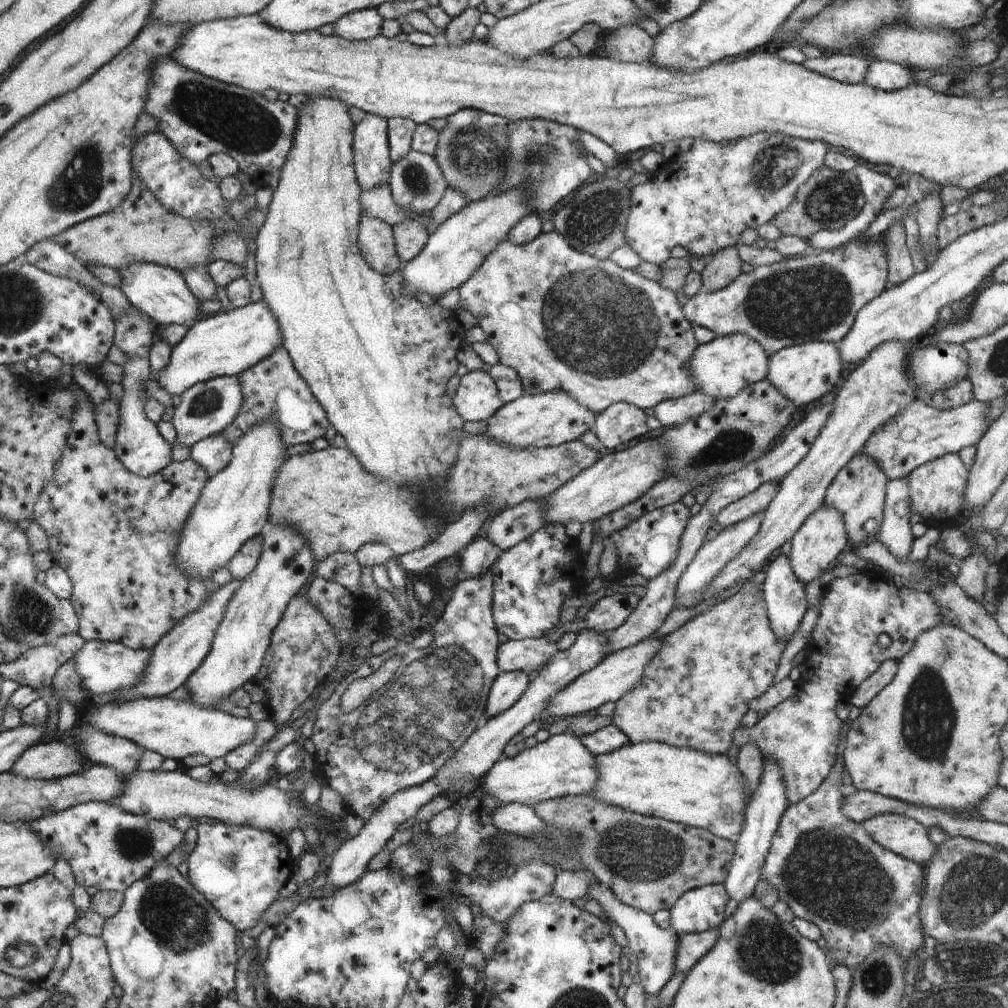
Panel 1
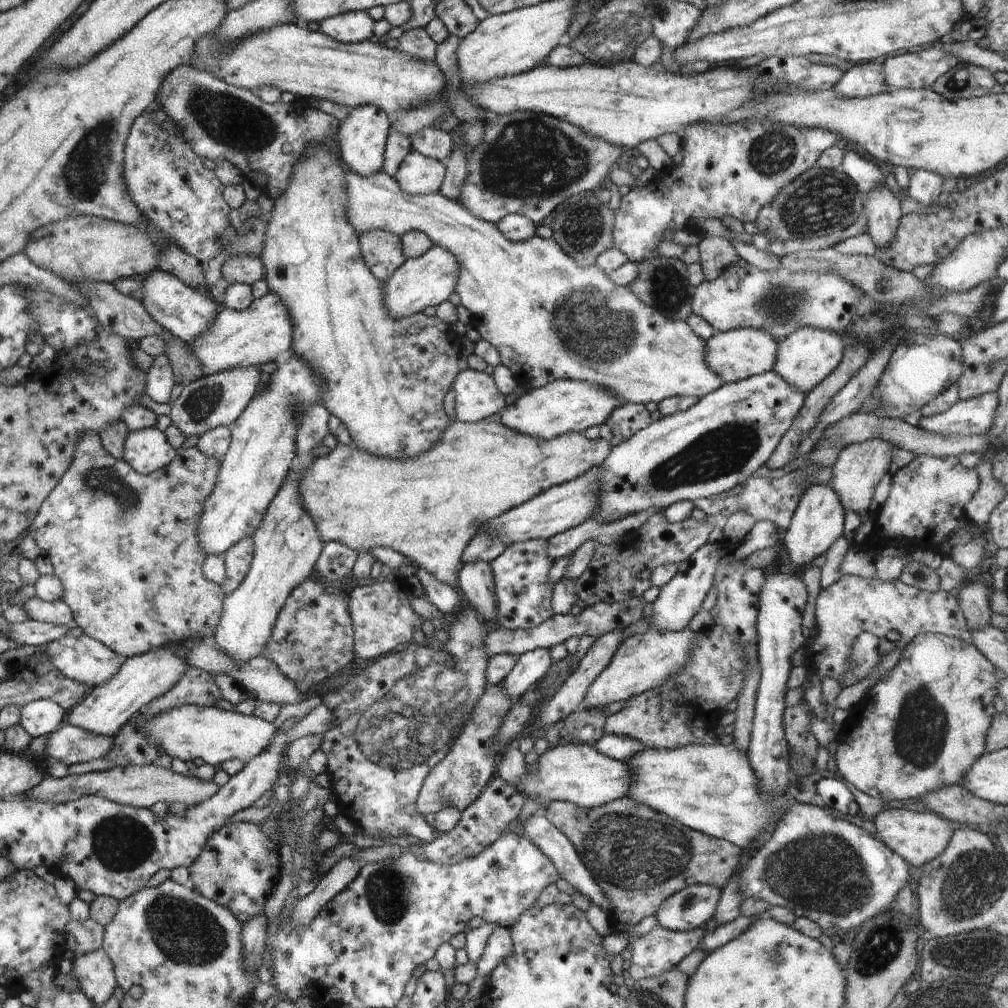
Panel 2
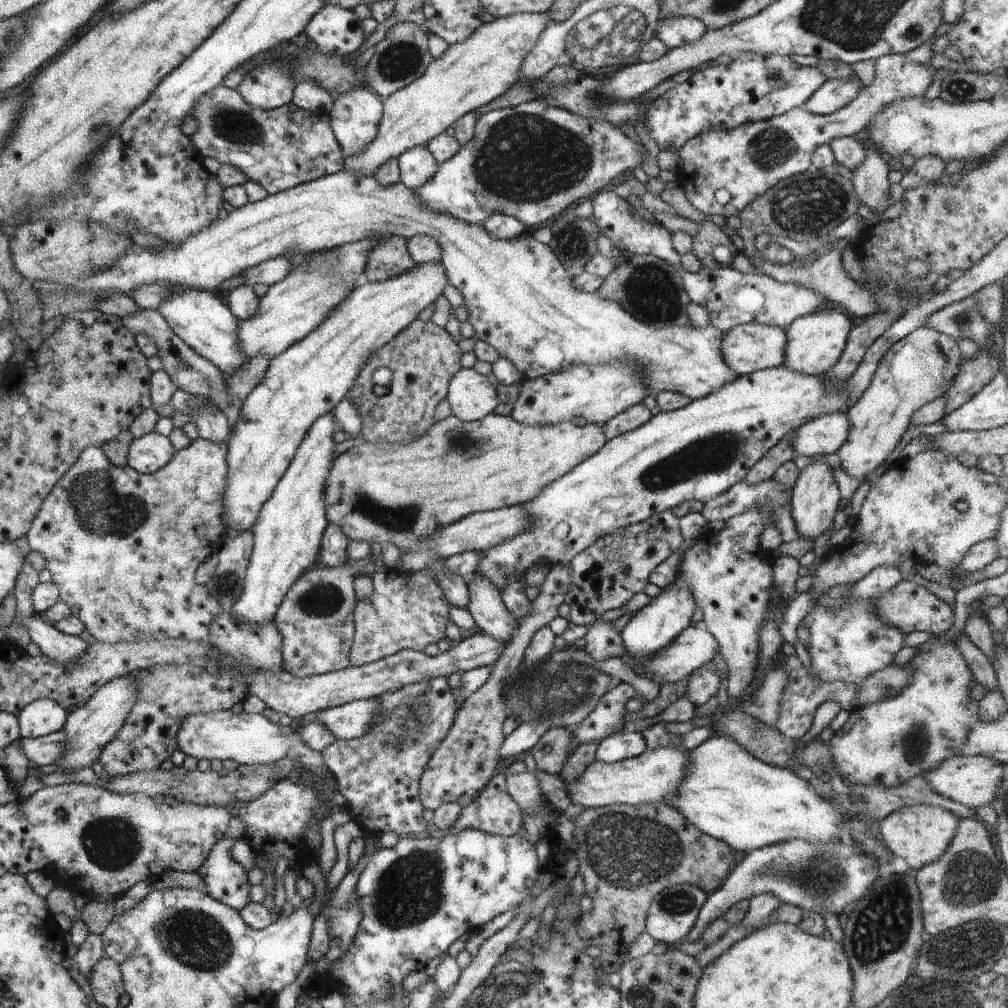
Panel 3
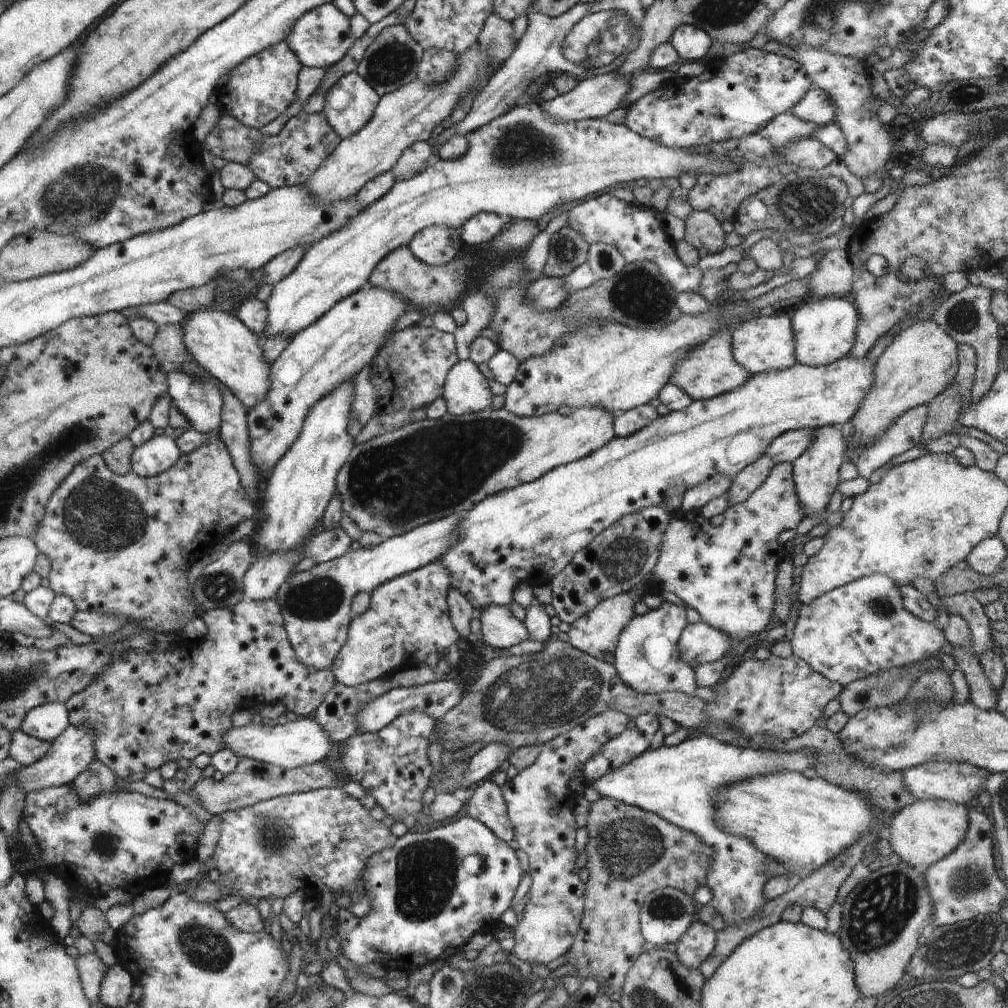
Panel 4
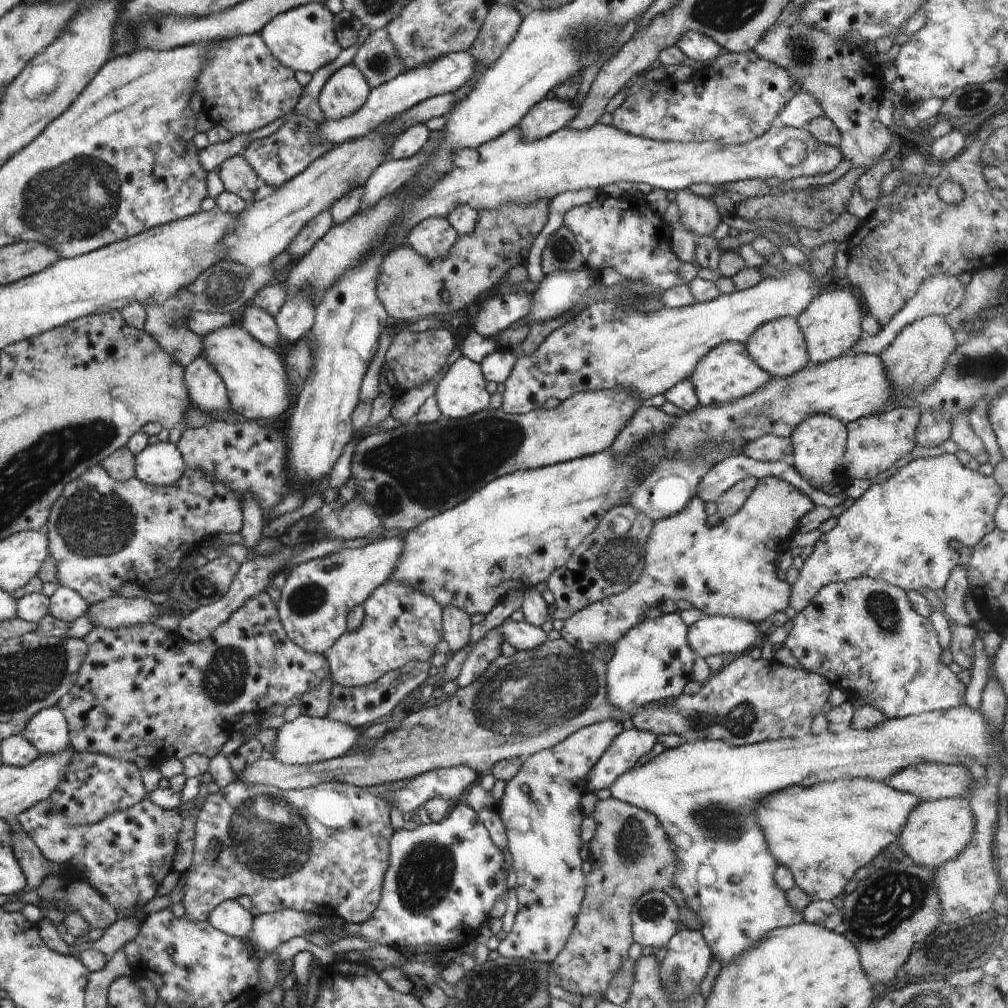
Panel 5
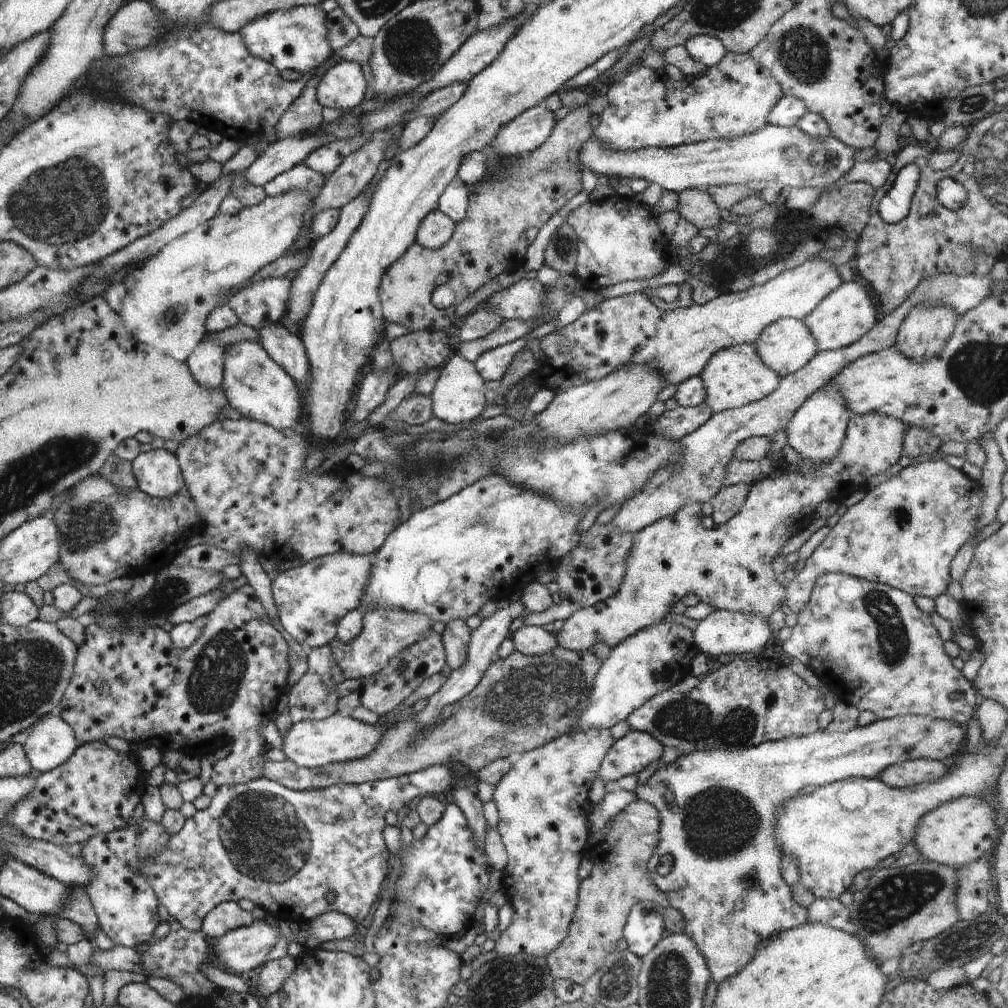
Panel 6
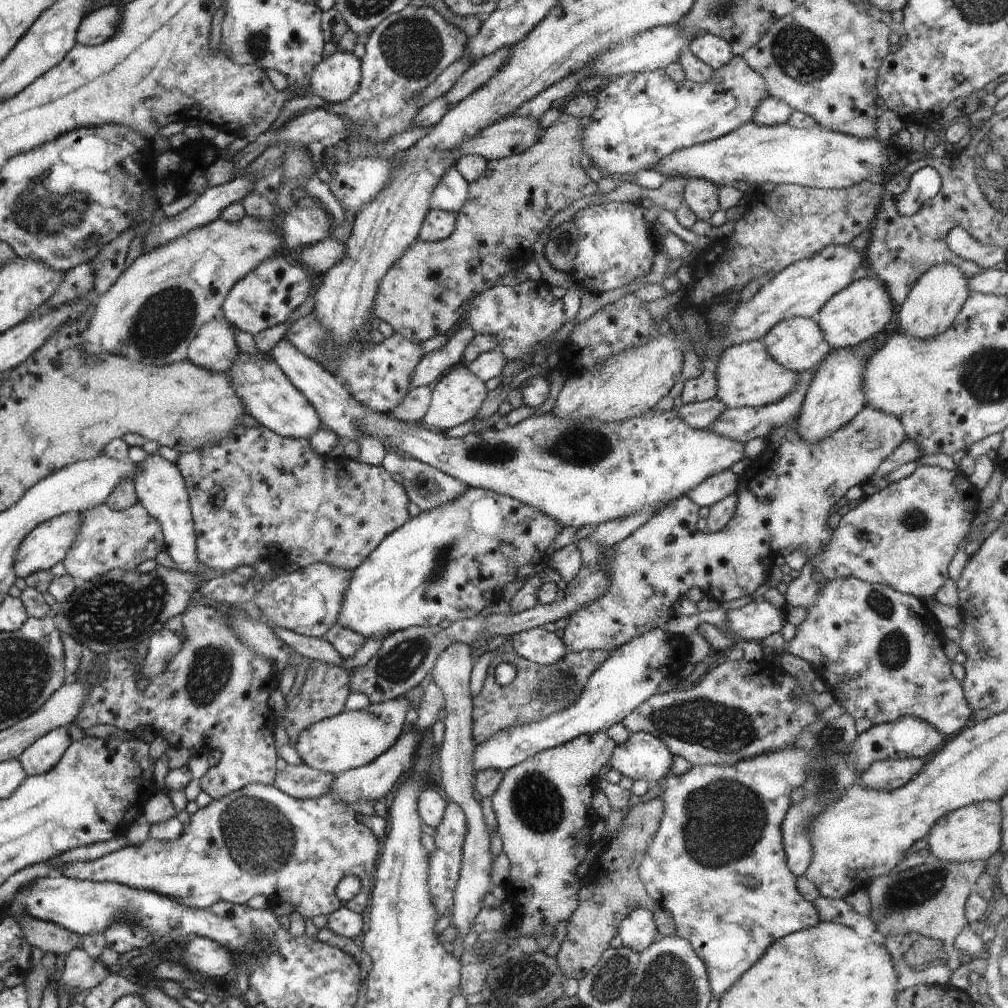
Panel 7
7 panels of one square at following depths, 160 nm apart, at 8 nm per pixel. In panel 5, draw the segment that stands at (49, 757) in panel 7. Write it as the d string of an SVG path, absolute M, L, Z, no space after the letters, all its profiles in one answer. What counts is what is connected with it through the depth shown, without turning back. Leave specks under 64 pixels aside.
M57 705L40 711L21 735L39 750L40 755L56 754L70 746L71 742L67 717Z

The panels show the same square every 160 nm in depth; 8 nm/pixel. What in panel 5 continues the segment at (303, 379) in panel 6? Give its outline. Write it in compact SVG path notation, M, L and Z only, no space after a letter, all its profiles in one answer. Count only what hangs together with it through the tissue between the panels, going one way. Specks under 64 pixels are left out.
M252 304L246 305L243 313L243 326L260 344L278 351L279 336L278 327L273 317L263 308Z

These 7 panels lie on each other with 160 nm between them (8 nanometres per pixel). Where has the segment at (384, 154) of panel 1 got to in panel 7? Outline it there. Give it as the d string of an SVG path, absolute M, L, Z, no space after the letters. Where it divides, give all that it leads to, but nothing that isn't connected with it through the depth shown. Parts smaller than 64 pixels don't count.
M336 50L327 59L324 58L314 70L310 80L311 94L324 98L326 103L338 104L347 101L359 87L361 81L361 61L353 55Z

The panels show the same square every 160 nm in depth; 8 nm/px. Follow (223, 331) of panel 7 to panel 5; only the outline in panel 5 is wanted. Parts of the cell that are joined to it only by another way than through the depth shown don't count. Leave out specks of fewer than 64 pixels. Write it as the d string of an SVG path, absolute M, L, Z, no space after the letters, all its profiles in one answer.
M203 356L196 357L184 369L183 381L193 408L214 414L217 420L236 423L226 382Z

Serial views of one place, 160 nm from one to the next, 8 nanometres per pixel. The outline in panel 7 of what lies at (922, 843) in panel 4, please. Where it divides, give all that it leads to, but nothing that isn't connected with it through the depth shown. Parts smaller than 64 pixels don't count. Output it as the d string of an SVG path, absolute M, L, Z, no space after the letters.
M983 801L967 804L941 816L936 824L933 824L932 830L926 838L929 844L928 851L930 855L945 861L985 862L999 851L1002 844L1001 820L1002 811L997 802Z

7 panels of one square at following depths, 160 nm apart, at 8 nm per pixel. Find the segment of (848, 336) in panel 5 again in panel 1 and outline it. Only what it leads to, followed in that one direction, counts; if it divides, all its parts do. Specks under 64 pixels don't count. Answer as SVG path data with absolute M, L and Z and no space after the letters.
M812 341L783 348L769 356L766 379L797 406L808 406L836 386L842 374L842 359L837 345L824 341Z

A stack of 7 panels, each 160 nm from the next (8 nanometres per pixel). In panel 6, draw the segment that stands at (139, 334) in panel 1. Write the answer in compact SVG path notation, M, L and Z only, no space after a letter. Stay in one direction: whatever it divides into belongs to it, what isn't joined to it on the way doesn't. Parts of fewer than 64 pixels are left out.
M164 447L138 453L131 465L137 487L151 497L167 499L186 488L177 456Z

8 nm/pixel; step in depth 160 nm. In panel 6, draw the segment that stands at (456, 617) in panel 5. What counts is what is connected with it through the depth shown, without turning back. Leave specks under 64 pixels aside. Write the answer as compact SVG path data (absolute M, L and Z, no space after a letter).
M452 619L445 624L441 639L446 664L452 670L459 669L466 660L471 631L472 629L466 624L466 621L462 619Z

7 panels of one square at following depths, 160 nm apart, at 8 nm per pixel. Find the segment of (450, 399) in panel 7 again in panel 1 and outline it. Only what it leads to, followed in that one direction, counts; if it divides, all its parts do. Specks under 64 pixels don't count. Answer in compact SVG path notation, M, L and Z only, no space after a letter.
M468 371L464 376L460 377L456 394L453 396L453 403L464 421L487 421L494 416L499 408L502 408L505 402L499 397L497 386L486 371Z

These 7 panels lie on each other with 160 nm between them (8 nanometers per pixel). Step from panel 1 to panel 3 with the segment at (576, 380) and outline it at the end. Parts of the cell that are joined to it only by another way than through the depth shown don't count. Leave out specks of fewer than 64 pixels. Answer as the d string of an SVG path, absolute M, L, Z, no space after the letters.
M350 169L320 177L310 183L302 183L288 191L269 194L257 203L248 202L228 213L225 220L215 220L207 229L197 232L184 243L167 243L156 251L132 244L110 270L65 287L71 293L112 291L130 295L141 286L158 283L167 288L180 286L182 289L210 291L220 288L228 278L242 275L247 268L268 259L289 256L290 253L322 252L346 243L375 237L383 239L392 235L406 240L414 235L428 235L436 239L441 248L441 263L449 284L462 295L464 306L468 309L467 321L474 327L476 338L491 344L500 358L517 367L522 381L557 373L572 365L591 367L617 361L629 367L639 367L647 392L652 396L656 397L660 391L672 391L694 400L712 394L712 391L722 388L737 377L721 355L720 341L724 333L714 325L705 329L690 326L661 329L639 321L615 300L579 289L574 277L564 268L549 245L540 243L534 237L520 235L516 240L500 240L485 231L482 225L470 224L450 213L435 211L425 205L415 190L401 182L381 185L375 173L365 175Z

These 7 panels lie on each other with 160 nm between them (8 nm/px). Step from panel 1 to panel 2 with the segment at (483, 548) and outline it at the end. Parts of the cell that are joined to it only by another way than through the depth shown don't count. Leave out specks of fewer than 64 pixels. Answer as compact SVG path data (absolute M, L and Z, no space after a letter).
M475 560L464 563L457 572L458 586L466 604L474 607L488 621L495 620L495 584L491 564L488 561Z

